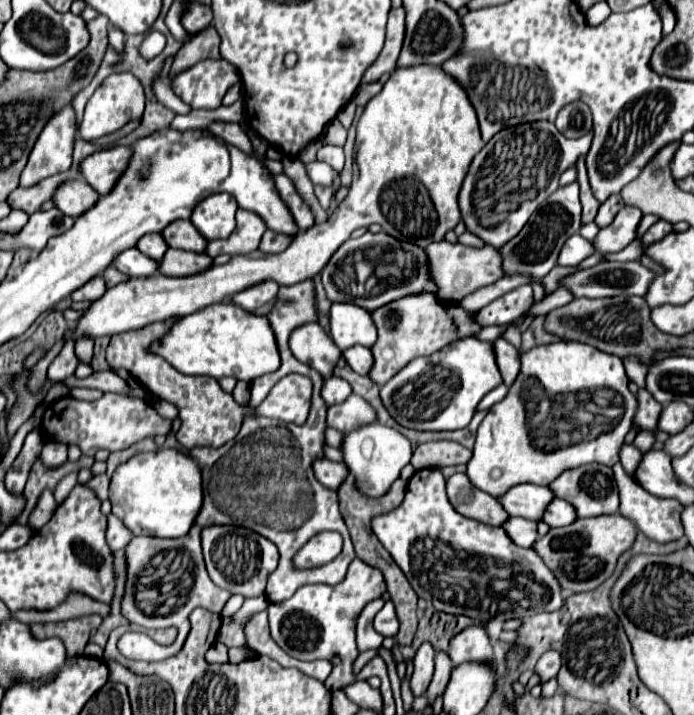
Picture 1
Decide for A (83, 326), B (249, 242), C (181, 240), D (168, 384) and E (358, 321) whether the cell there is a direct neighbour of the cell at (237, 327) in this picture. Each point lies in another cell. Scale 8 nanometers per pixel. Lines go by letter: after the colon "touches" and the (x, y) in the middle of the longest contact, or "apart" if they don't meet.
A: touches (202, 308)
B: apart
C: apart
D: touches (170, 363)
E: apart

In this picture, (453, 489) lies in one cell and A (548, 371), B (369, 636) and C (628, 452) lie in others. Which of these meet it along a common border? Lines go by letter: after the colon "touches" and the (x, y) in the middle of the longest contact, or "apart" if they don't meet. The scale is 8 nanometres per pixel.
A: touches (478, 487)
B: apart
C: apart

